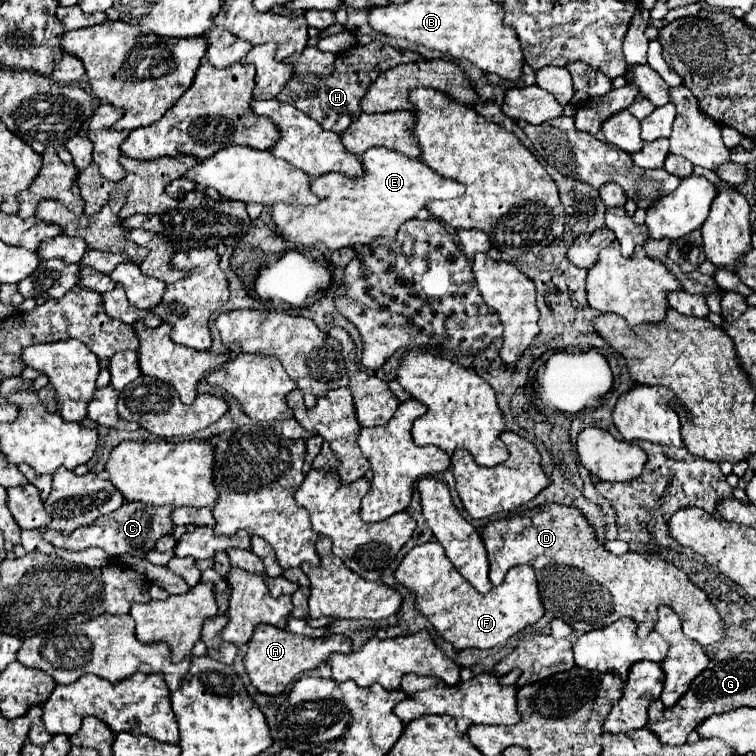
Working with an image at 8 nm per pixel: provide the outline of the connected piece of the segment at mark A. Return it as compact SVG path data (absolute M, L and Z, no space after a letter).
M260 624L260 626L256 626L252 640L248 642L248 654L246 654L244 664L246 664L246 672L252 680L252 684L262 694L280 696L284 692L284 688L288 686L288 682L292 682L302 672L318 668L322 662L326 662L330 658L332 652L350 654L352 652L350 638L342 636L342 634L330 634L324 640L310 640L310 644L308 642L304 644L304 636L298 636L298 634L268 626L268 624Z

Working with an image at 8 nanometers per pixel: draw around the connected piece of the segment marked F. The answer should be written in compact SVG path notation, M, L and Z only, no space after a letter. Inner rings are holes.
M438 542L414 546L398 566L396 580L416 594L418 610L456 650L500 646L544 616L532 566L514 566L508 570L500 586L492 588L488 594L480 594L450 564L450 560L444 556L444 548L440 548Z

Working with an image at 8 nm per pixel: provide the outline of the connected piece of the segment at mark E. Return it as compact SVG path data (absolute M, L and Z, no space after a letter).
M370 148L362 154L362 162L366 168L366 174L362 178L348 178L344 174L332 172L316 178L312 182L312 192L320 198L316 206L296 206L296 204L274 204L270 216L274 218L276 230L290 242L312 246L318 242L324 242L330 250L340 250L344 246L356 246L356 244L370 244L372 240L386 236L394 238L400 226L412 218L430 202L430 200L446 200L446 198L458 198L464 194L464 184L456 180L448 180L432 168L428 168L418 158L408 158L402 152L392 152L388 148Z

